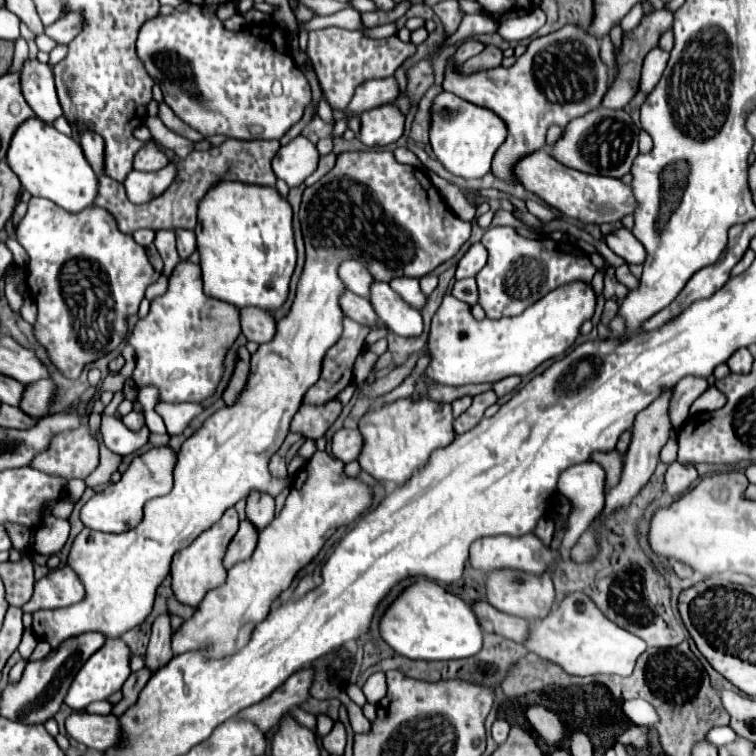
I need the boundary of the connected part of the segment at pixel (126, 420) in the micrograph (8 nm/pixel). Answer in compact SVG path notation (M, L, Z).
M132 410L127 416L122 418L122 422L133 431L140 430L145 425L145 418L142 413Z

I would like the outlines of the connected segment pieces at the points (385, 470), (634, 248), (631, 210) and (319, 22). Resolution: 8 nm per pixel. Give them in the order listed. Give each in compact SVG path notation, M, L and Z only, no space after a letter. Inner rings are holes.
M409 398L397 400L389 406L365 414L359 422L359 430L365 438L358 458L361 470L371 474L383 486L389 482L403 486L417 470L427 464L433 450L449 446L455 440L453 420L455 418L451 414L451 404L435 400L419 400L413 404Z
M625 228L605 236L605 242L607 246L619 254L627 264L643 264L645 258L647 258L647 252L643 248L643 244Z
M543 148L539 152L529 154L515 166L515 176L519 182L523 182L523 188L537 194L541 200L545 200L549 206L557 208L561 214L587 222L587 224L605 224L605 222L617 222L623 220L629 214L635 214L637 202L631 190L631 184L625 184L617 178L607 176L595 176L585 174L573 168L563 166L551 156L549 148Z
M345 8L345 10L339 10L337 14L331 14L331 16L315 16L313 20L299 24L299 30L313 32L313 30L325 28L325 26L341 26L347 30L359 30L361 24L363 24L361 14L355 8Z

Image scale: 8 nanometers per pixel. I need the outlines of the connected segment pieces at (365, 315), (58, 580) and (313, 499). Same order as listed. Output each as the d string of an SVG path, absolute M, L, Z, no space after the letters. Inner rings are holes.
M349 290L341 296L341 306L343 306L343 312L347 314L347 318L359 322L359 324L365 324L369 326L371 330L379 330L379 328L387 328L387 324L383 324L379 320L379 316L375 314L371 302L367 298L359 298L355 294L351 294Z
M71 566L51 570L35 582L33 598L23 606L23 612L37 612L43 608L61 608L77 604L85 598L85 586Z
M317 450L307 460L307 464L295 474L293 484L291 484L291 492L287 496L287 502L285 502L281 514L275 518L275 522L271 522L263 530L263 534L259 534L259 542L257 542L257 548L255 548L253 556L245 562L239 562L235 568L231 568L229 576L227 576L227 582L213 588L211 592L207 592L207 596L199 604L193 618L185 620L183 626L177 630L177 634L173 636L173 654L183 654L183 652L189 652L189 650L199 650L201 648L201 650L211 652L211 656L219 658L223 654L233 654L241 646L245 646L245 642L249 640L249 634L255 628L255 624L259 624L259 622L263 622L263 618L267 618L271 602L283 590L287 590L291 586L295 574L317 556L317 552L323 548L325 540L339 526L351 524L365 508L369 508L369 504L371 504L371 490L365 484L357 482L355 478L347 478L343 474L343 462L329 456L327 452Z

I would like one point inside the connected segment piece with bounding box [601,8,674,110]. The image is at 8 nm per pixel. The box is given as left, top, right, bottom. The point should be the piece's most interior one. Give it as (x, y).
(635, 45)

